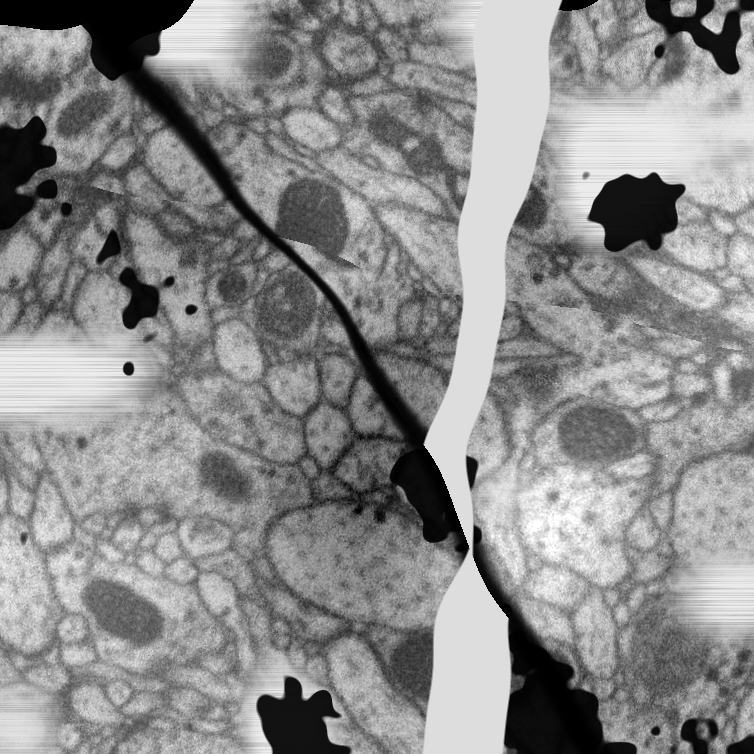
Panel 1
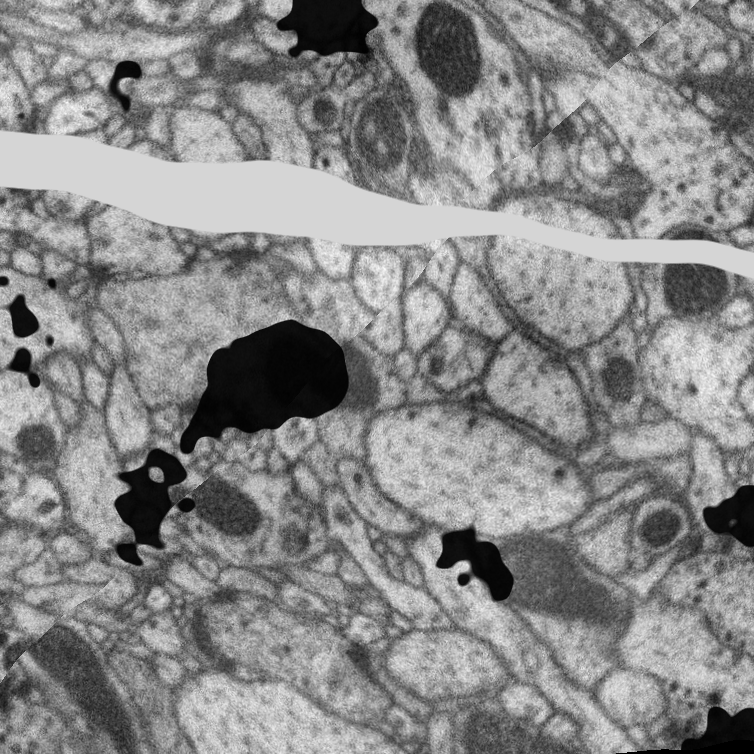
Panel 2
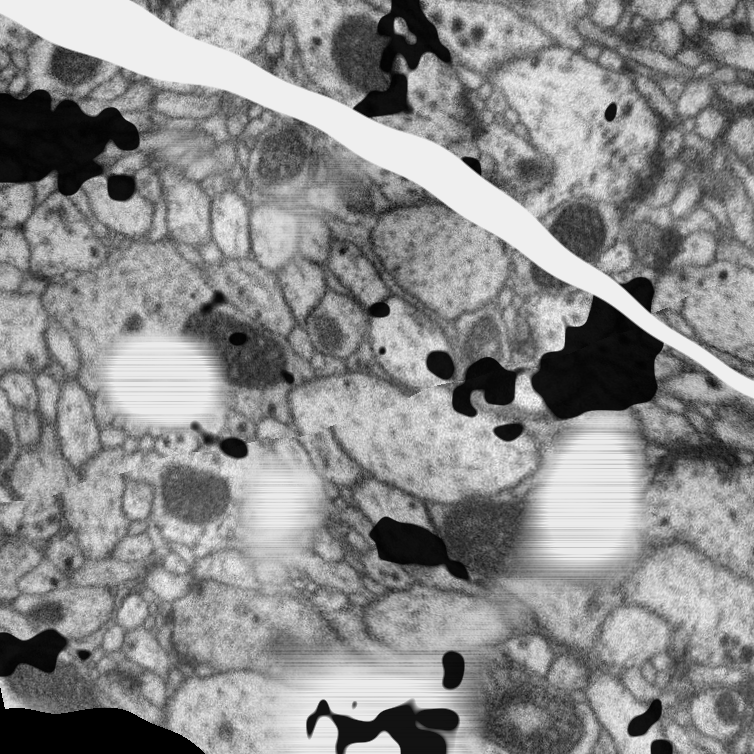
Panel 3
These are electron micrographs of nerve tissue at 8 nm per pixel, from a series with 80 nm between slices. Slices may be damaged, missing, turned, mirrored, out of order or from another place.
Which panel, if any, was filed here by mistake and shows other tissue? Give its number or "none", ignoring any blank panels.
none

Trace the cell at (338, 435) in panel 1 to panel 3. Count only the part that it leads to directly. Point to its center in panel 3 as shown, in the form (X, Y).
(304, 286)

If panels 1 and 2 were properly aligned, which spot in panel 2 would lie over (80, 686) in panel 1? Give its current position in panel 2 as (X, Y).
(171, 555)

